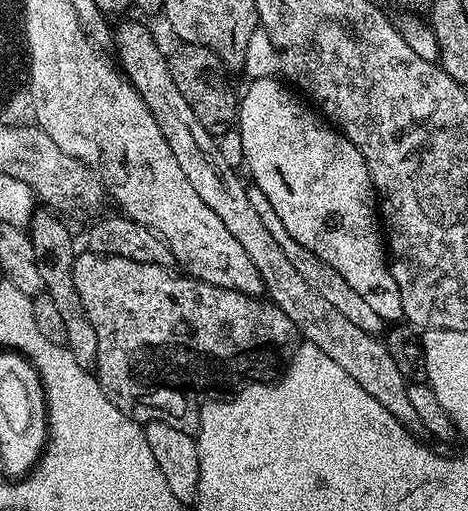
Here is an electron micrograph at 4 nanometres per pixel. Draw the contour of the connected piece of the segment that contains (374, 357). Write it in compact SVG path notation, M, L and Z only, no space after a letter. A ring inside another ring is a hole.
M124 20L114 28L114 49L120 55L118 67L128 80L138 90L142 102L154 114L154 122L158 122L158 130L162 130L162 138L174 150L174 158L178 158L178 166L182 166L182 174L190 181L190 186L194 186L198 198L222 218L222 223L226 225L226 230L238 238L246 254L250 254L250 260L258 270L258 274L264 283L264 290L267 299L294 322L296 331L307 343L318 346L322 354L334 358L374 402L382 402L394 418L403 424L405 429L416 430L421 427L417 411L410 406L407 386L409 381L398 370L398 365L394 358L390 358L390 350L386 350L383 339L380 336L372 336L366 330L354 326L346 314L342 314L335 306L330 306L314 286L309 286L303 280L302 274L294 270L294 262L286 258L286 250L274 242L274 234L266 230L266 225L262 223L262 218L258 218L258 213L254 211L254 206L250 206L248 197L249 185L243 184L236 177L236 172L232 169L230 161L224 157L224 152L219 148L217 137L211 136L194 118L194 110L190 110L190 102L182 98L182 90L174 86L174 78L170 74L168 56L160 53L160 48L156 45L156 40L152 37L152 32L144 24L139 24L136 20Z

